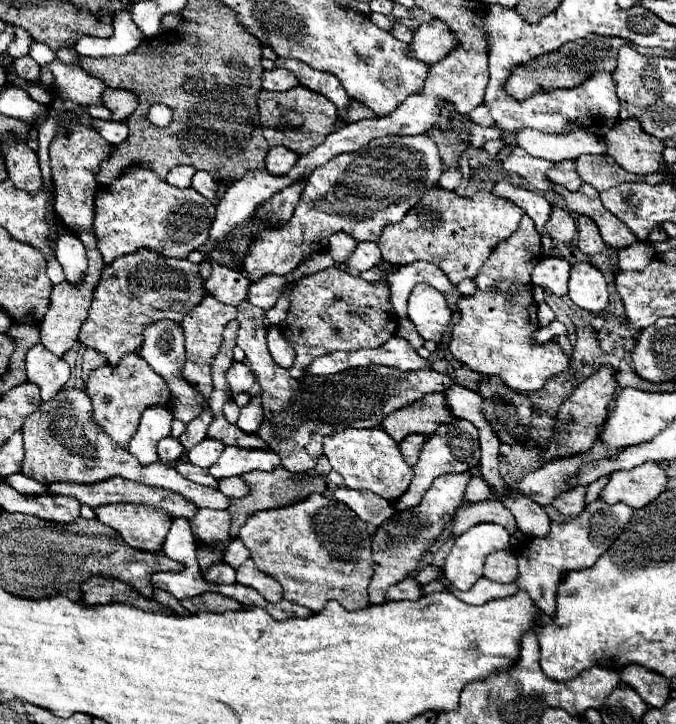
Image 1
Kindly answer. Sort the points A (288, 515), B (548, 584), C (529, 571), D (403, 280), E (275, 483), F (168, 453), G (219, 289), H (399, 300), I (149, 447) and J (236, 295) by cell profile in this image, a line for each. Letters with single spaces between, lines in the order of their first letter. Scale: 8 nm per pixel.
A
B C
D H
E
F
G J
I

